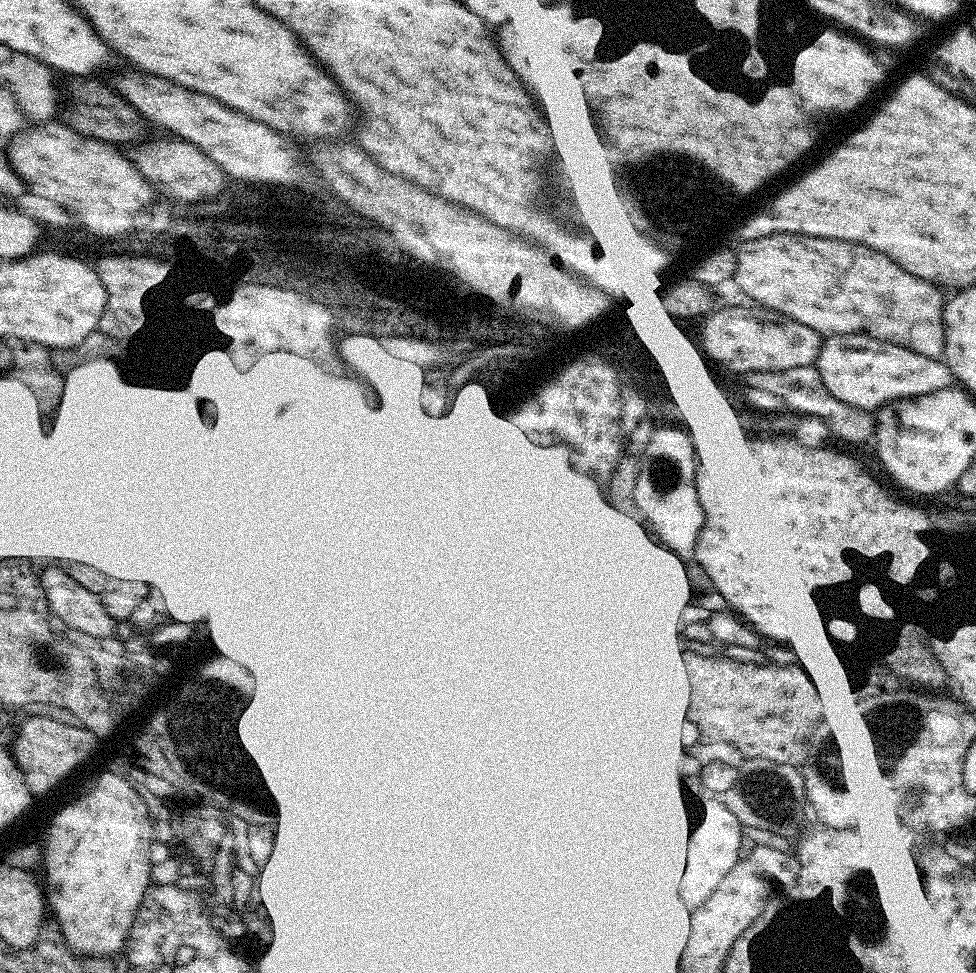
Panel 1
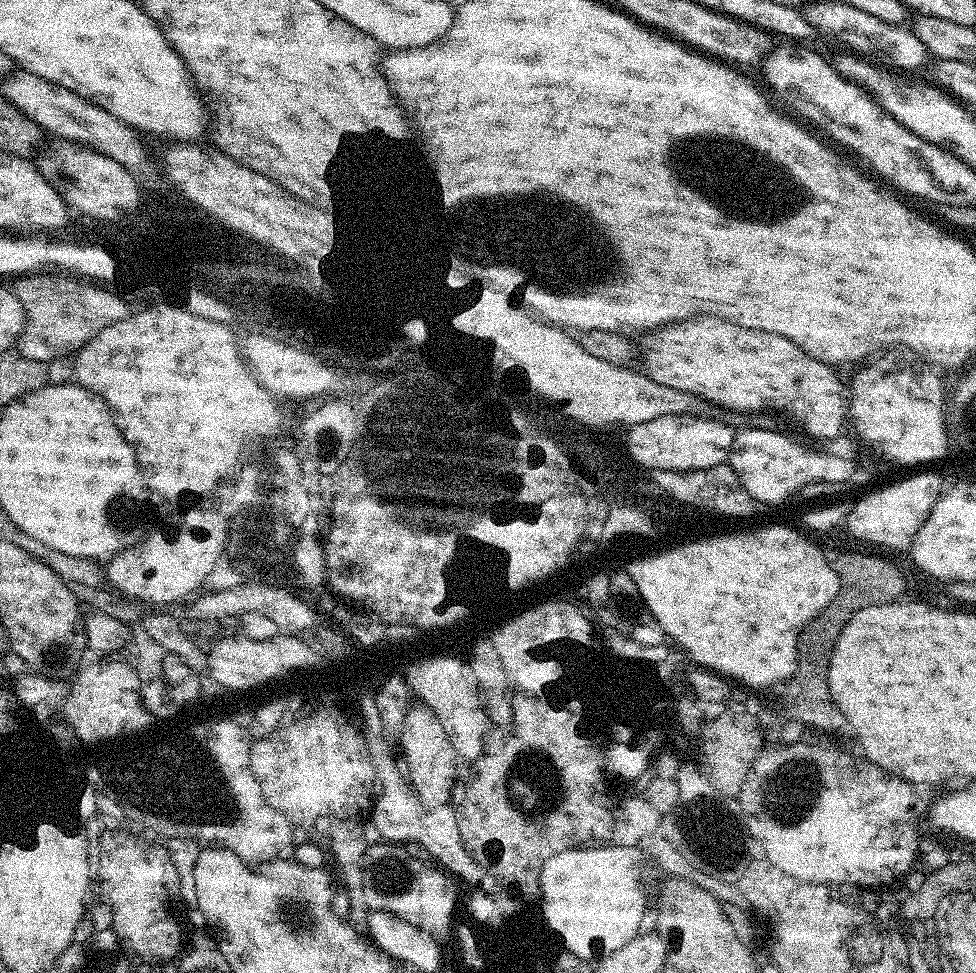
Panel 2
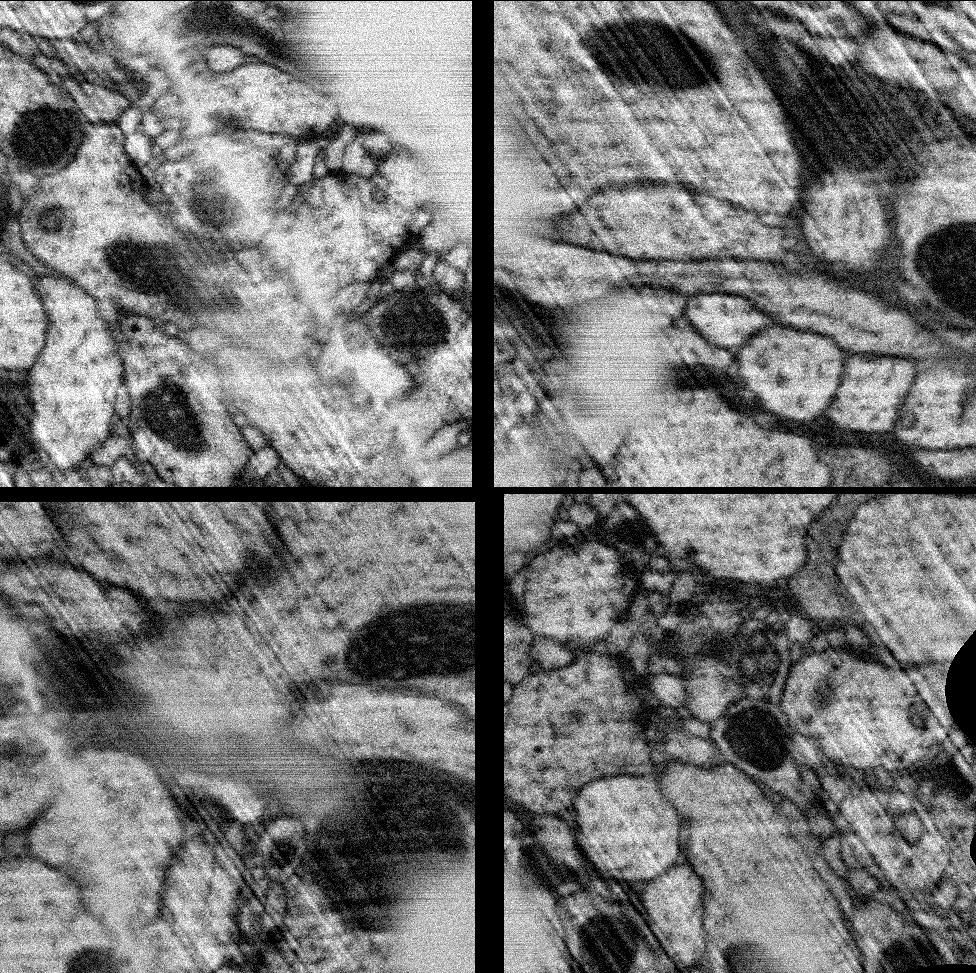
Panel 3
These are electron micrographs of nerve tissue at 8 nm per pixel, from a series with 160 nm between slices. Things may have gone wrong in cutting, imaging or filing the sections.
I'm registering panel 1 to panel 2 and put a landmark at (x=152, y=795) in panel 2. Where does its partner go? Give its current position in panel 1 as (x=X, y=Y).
(x=215, y=762)

